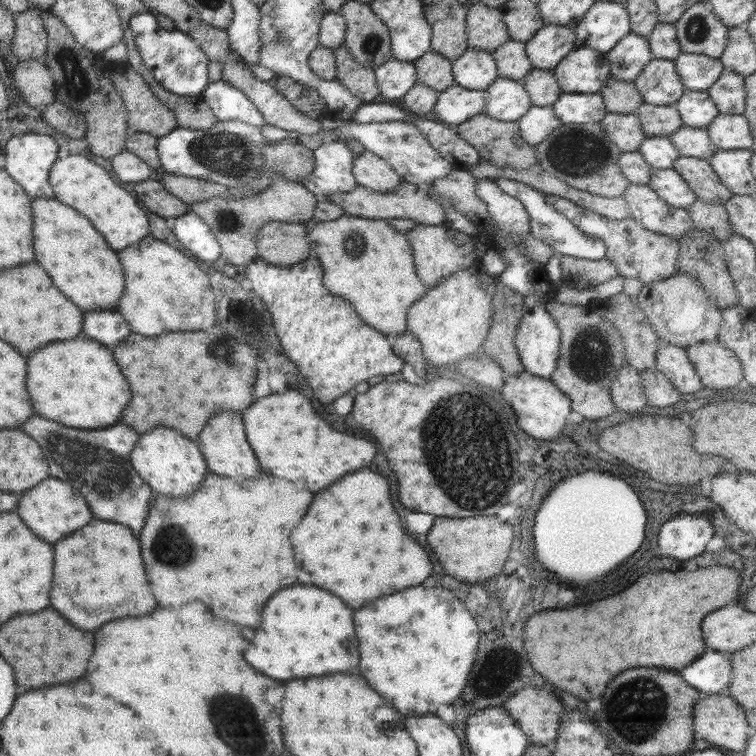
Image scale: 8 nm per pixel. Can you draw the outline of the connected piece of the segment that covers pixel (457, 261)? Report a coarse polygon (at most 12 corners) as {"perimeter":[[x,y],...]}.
{"perimeter":[[447,226],[407,232],[426,289],[471,266],[475,239]]}

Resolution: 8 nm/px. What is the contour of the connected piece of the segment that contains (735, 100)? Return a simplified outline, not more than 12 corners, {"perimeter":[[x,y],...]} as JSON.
{"perimeter":[[723,70],[706,92],[718,114],[744,111],[744,77]]}

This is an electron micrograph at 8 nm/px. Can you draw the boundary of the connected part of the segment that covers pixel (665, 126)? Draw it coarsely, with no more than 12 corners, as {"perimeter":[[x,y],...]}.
{"perimeter":[[641,103],[635,114],[646,137],[683,125],[675,107]]}

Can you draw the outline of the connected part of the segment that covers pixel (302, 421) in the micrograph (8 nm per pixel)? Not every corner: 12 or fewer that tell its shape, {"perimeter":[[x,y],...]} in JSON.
{"perimeter":[[295,390],[240,418],[261,470],[309,492],[373,460]]}

